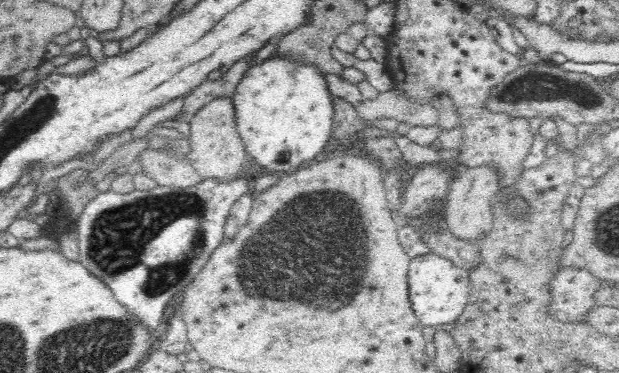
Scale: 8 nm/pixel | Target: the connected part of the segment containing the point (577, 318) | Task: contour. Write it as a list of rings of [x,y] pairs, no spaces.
[[[562,267],[552,280],[552,304],[549,315],[564,326],[586,327],[588,314],[597,307],[596,293],[602,291],[602,281],[590,271]]]

